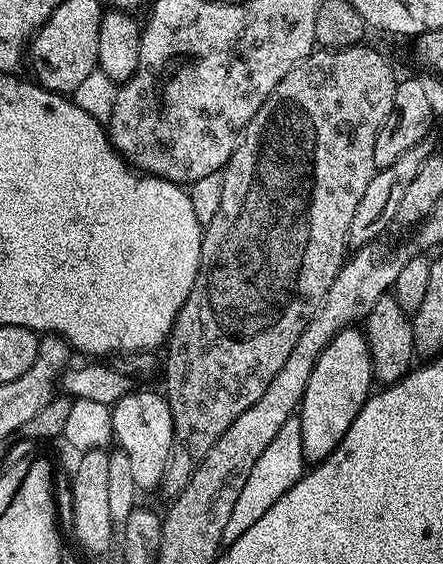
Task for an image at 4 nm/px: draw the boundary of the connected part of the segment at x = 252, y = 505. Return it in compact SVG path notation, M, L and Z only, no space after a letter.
M292 417L282 424L278 436L270 440L266 452L258 456L258 464L254 464L254 472L250 472L250 480L246 480L238 500L234 504L234 512L230 512L230 520L226 523L226 532L224 533L224 542L229 543L238 540L246 528L251 528L258 520L262 520L262 515L275 504L279 498L294 484L299 482L306 473L306 459L302 452L302 424L299 417Z

